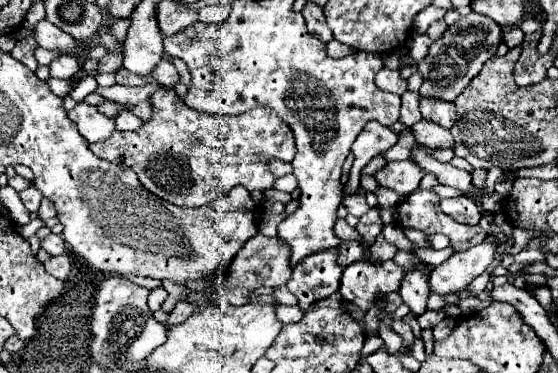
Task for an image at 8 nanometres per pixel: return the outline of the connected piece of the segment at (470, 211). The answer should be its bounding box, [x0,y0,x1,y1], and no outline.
[440,195,482,225]

